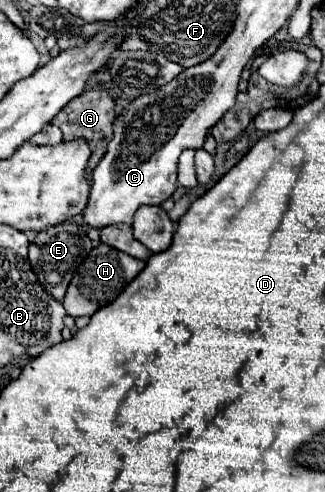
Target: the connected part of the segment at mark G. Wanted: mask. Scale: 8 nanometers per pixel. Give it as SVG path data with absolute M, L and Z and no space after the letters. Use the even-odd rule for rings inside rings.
M92 89L92 91L84 91L82 95L74 97L54 119L52 119L52 125L60 127L60 131L64 133L64 141L74 141L74 139L82 139L90 145L90 161L88 161L88 167L86 167L86 177L90 179L92 177L92 171L96 169L98 161L104 157L106 153L106 145L110 143L112 139L112 123L116 119L116 113L114 113L114 97L104 91L104 89Z

